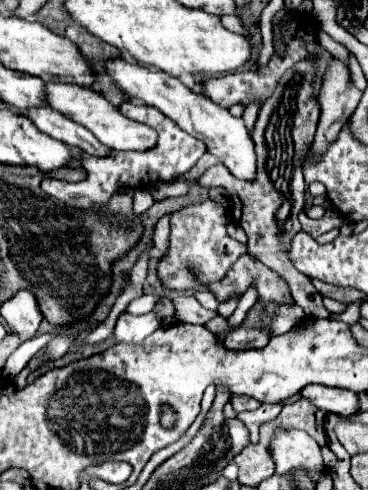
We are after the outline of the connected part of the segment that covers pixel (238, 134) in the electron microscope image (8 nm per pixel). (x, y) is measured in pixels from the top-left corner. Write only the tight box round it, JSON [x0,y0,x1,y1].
[107,58,257,180]

